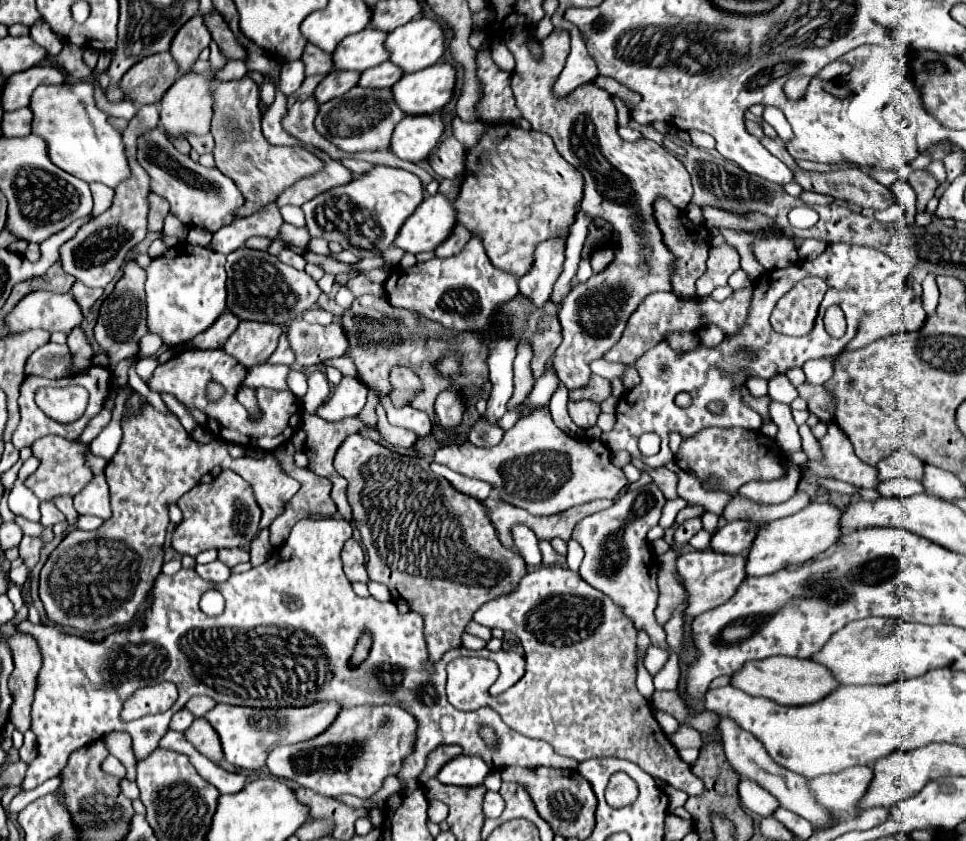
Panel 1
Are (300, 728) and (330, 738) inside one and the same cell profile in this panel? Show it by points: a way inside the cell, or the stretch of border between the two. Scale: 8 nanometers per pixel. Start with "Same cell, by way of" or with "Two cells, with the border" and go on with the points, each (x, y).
Two cells, with the border (265, 766), (268, 754), (277, 745), (297, 744), (298, 742), (314, 738), (314, 736), (321, 734), (332, 724), (333, 719), (336, 719), (341, 709)

